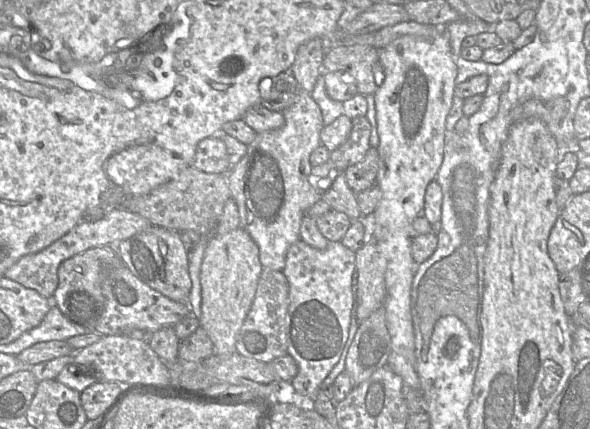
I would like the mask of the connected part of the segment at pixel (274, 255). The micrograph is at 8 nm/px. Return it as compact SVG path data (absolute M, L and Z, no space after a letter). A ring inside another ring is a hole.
M300 90L292 106L283 111L285 124L275 130L268 130L256 134L255 139L247 145L247 152L229 171L229 188L231 197L237 204L240 227L243 228L259 247L262 267L283 271L288 249L301 239L300 226L307 211L321 199L309 181L312 166L311 153L321 145L320 132L324 127L320 107L314 101L311 93Z

